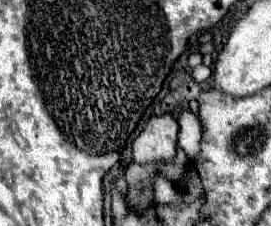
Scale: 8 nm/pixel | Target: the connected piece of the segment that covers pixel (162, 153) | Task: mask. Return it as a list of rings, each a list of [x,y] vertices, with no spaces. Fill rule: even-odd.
[[[165,114],[165,116],[153,116],[145,130],[135,138],[133,142],[133,160],[137,164],[147,164],[147,162],[171,162],[177,154],[177,134],[179,134],[179,124],[175,122],[173,116]]]

